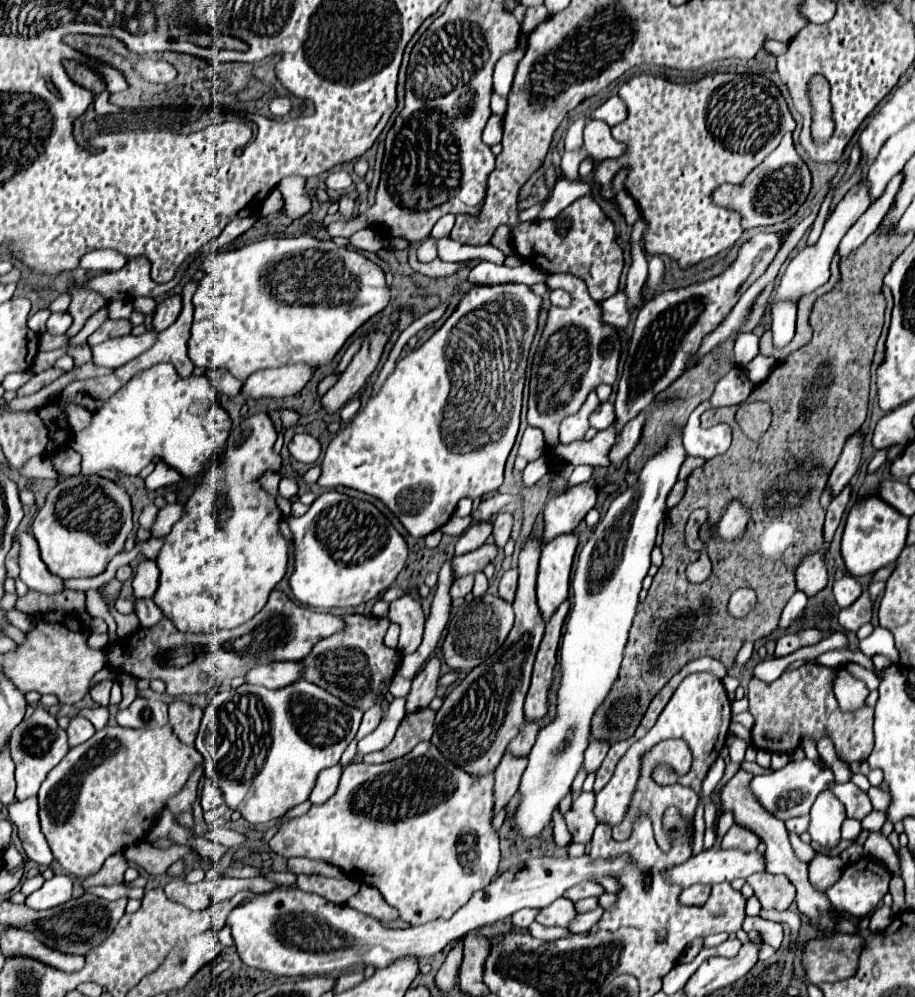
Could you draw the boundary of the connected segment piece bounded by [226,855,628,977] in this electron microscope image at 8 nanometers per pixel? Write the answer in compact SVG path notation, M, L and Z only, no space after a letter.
M588 855L576 859L552 859L536 857L530 861L520 861L496 877L488 887L474 893L472 899L462 905L454 917L436 919L418 927L388 929L380 921L356 913L346 905L334 905L318 895L300 889L278 889L266 895L248 899L230 911L226 925L232 931L234 947L244 961L244 965L268 971L278 977L306 977L306 975L326 975L332 971L350 971L354 967L372 965L386 967L400 957L430 957L440 953L446 945L464 939L470 931L494 925L500 919L514 915L516 911L530 907L542 909L550 905L566 889L576 883L588 881L590 877L612 877L624 865L628 857L618 857L612 861L590 861Z

